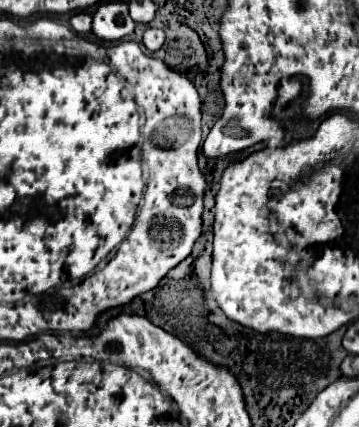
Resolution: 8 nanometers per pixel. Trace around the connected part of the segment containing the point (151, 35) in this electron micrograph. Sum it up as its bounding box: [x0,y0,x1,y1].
[144,28,166,52]

